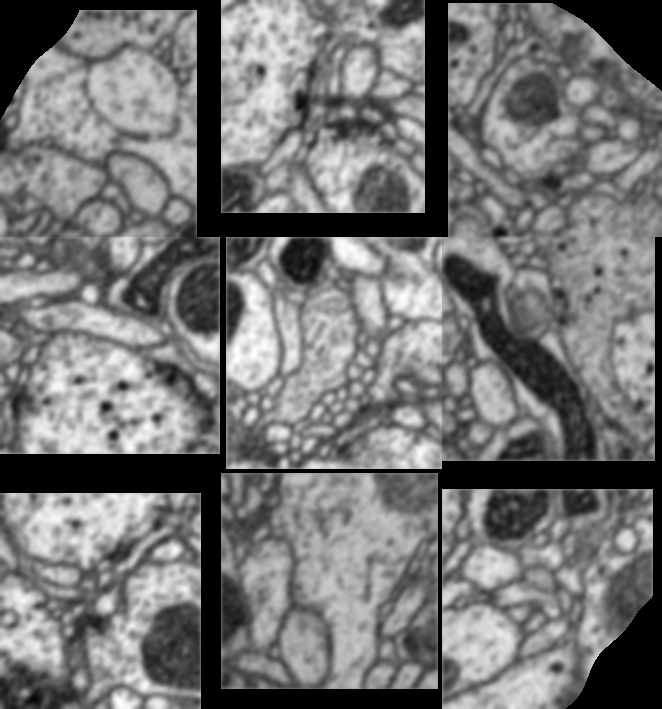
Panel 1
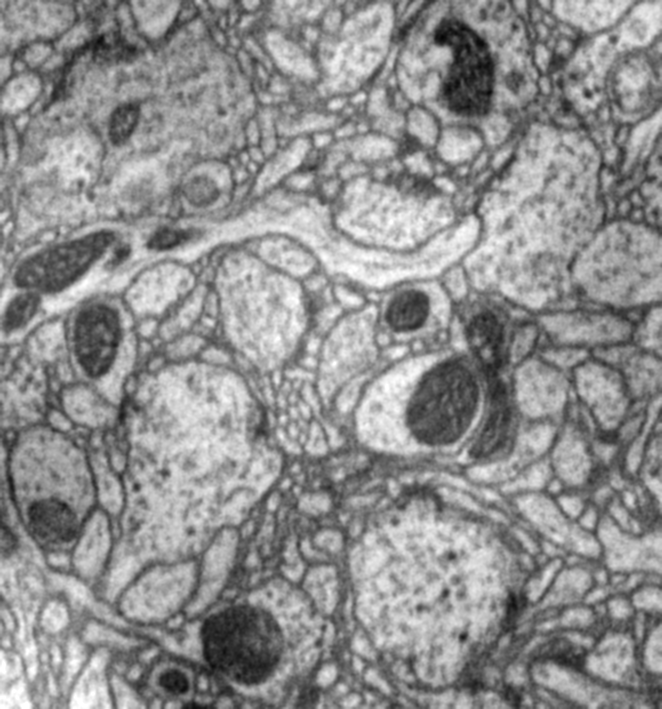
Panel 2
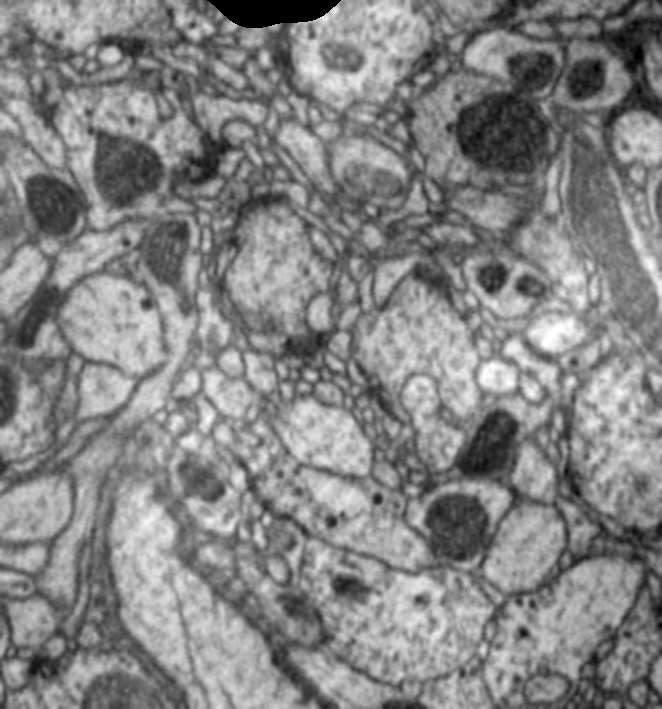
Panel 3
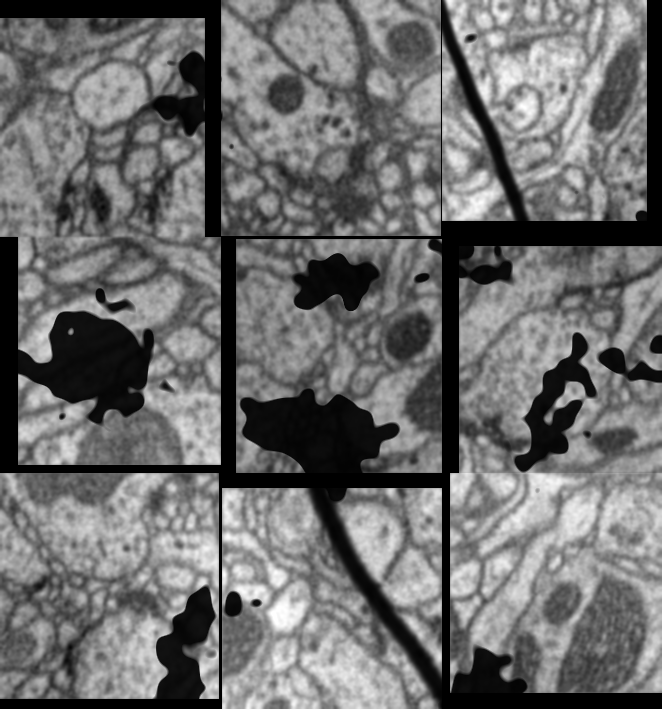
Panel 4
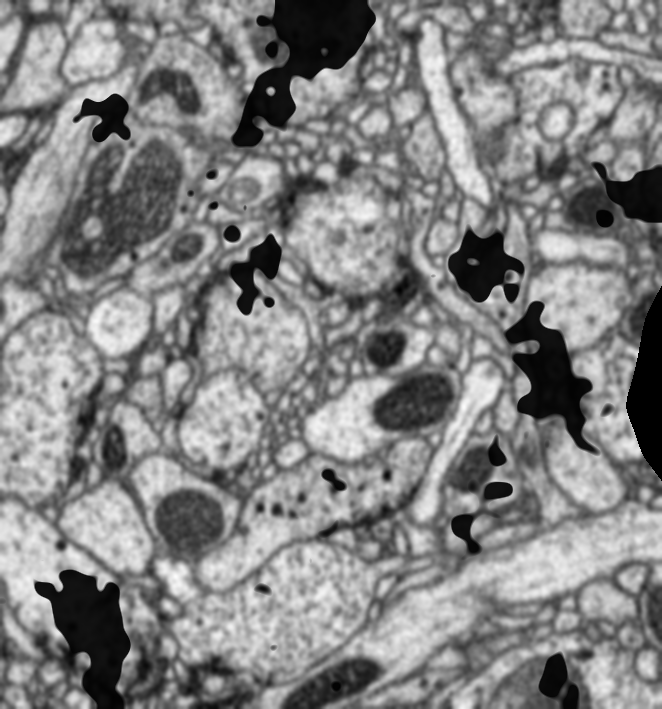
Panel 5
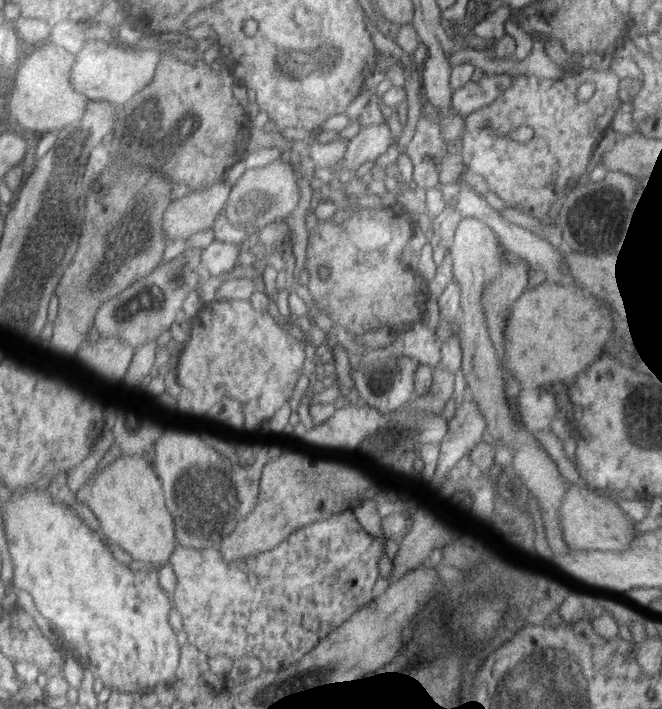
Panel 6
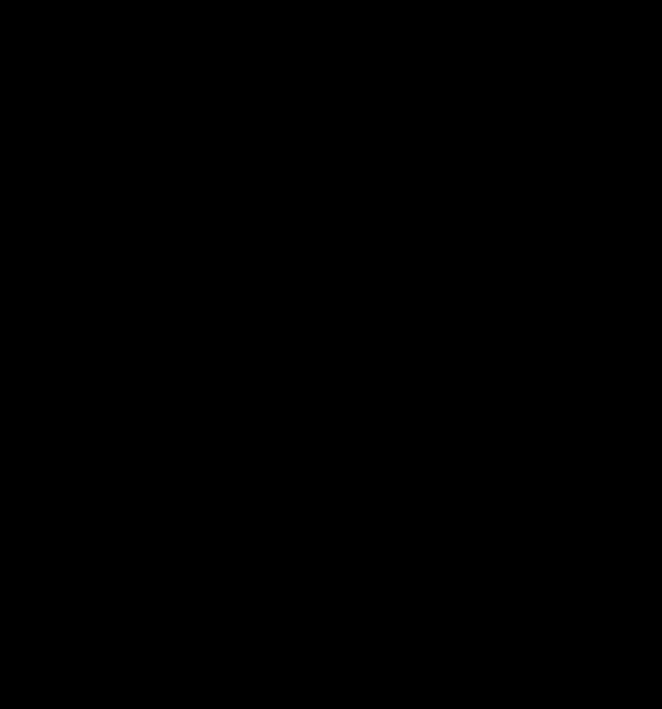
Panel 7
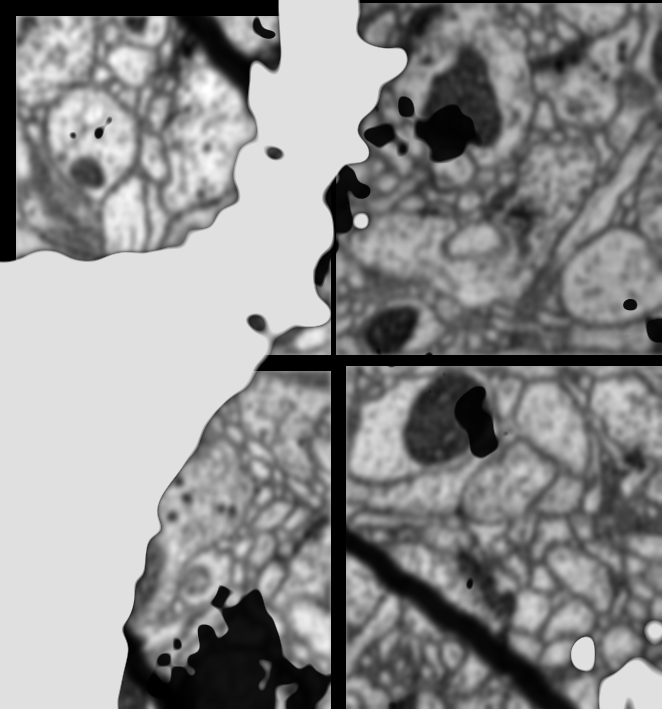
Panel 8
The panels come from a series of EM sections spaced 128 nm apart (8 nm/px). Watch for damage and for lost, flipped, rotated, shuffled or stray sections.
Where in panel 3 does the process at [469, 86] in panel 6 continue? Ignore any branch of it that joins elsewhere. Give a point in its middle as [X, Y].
[212, 114]

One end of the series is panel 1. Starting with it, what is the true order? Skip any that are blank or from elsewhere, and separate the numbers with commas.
1, 2, 8, 4, 5, 6, 3

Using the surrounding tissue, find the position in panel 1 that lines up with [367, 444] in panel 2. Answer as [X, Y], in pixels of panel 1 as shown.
[249, 395]

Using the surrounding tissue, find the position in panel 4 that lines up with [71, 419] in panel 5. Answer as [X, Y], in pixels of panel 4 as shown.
[58, 200]

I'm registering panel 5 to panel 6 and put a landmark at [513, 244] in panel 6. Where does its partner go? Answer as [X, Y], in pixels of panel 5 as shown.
[517, 230]

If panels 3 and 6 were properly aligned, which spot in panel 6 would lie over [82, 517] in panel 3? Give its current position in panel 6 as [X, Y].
[568, 544]

